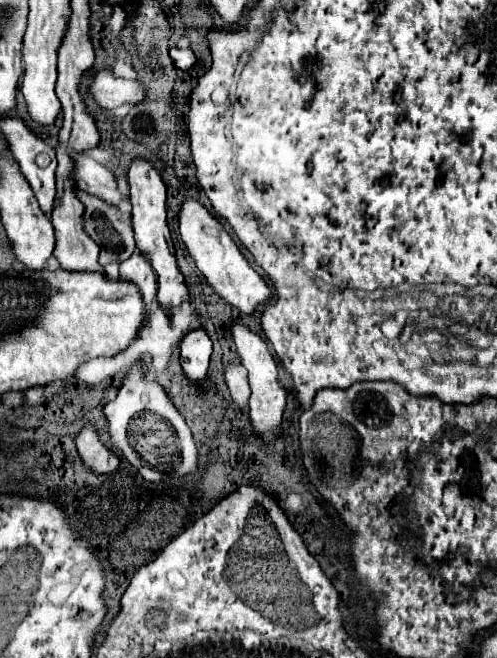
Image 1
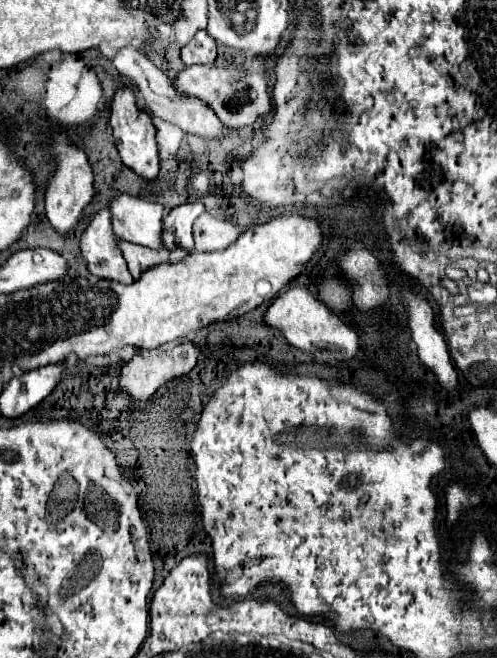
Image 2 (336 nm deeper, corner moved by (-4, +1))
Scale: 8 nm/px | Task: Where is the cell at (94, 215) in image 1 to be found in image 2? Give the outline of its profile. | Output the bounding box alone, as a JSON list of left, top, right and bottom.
[117,240,169,280]

